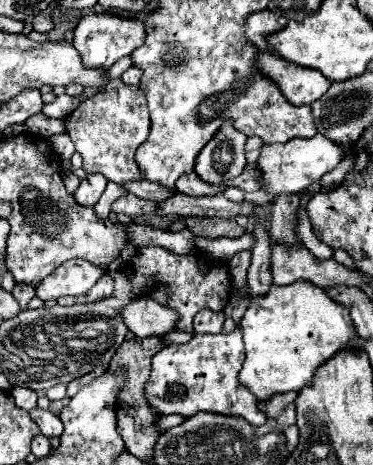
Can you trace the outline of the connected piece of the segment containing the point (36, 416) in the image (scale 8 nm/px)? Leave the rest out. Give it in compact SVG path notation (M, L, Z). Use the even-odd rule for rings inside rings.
M32 408L30 410L30 418L38 424L40 432L44 436L60 436L62 434L62 422L56 414L52 414L50 410L42 410L42 408Z

